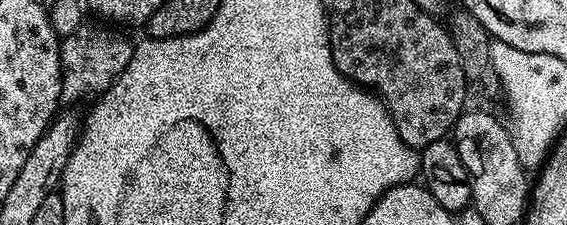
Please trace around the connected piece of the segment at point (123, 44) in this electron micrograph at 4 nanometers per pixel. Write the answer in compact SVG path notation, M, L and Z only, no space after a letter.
M82 23L73 34L67 34L63 37L61 43L61 96L67 102L77 101L80 97L92 98L94 95L100 95L117 80L118 73L122 73L127 67L127 63L133 54L134 42L128 41L121 33L116 33L113 29L104 29L104 24L88 25Z

